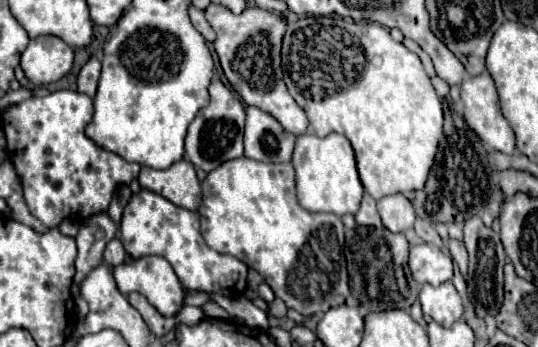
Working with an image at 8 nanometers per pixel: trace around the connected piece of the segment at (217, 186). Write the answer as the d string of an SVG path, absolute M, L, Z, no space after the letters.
M246 156L220 164L216 170L208 172L202 182L202 204L198 214L206 244L254 268L288 308L310 318L312 314L328 312L332 306L342 306L346 302L350 290L344 258L344 224L336 214L314 214L298 204L294 168L290 164L268 164Z

